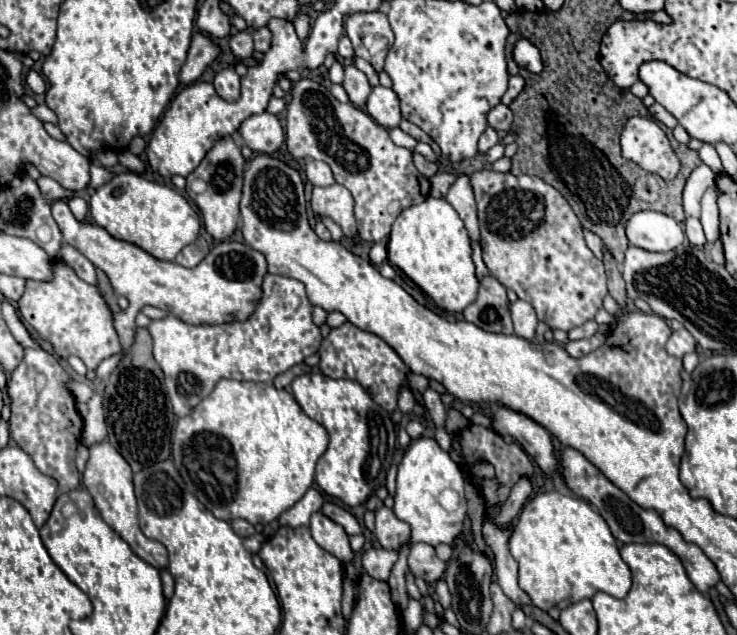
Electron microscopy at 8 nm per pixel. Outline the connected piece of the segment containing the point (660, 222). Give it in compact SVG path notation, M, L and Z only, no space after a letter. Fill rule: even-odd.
M636 212L626 224L626 236L632 246L650 252L668 252L684 242L684 230L662 212Z

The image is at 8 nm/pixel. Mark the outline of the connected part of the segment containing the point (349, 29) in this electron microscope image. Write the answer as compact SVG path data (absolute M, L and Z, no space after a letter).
M360 12L360 14L352 14L348 20L346 20L346 36L352 40L354 44L354 52L356 56L368 60L374 70L380 74L382 68L384 68L384 56L386 52L382 50L380 54L370 54L362 42L362 38L370 34L374 38L384 38L388 40L388 48L392 46L394 42L394 34L390 30L390 24L388 24L388 18L384 12Z

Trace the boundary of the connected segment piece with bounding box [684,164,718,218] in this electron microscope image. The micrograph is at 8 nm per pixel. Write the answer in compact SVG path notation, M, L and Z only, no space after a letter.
M700 164L686 180L684 186L684 212L686 216L700 218L700 198L706 192L706 188L716 184L718 174L712 172L706 164Z

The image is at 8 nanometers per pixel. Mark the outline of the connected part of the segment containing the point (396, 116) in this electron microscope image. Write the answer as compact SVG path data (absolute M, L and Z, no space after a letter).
M374 86L368 102L366 102L366 112L384 128L396 128L402 114L400 114L400 102L394 94L392 88L384 88L384 86Z

